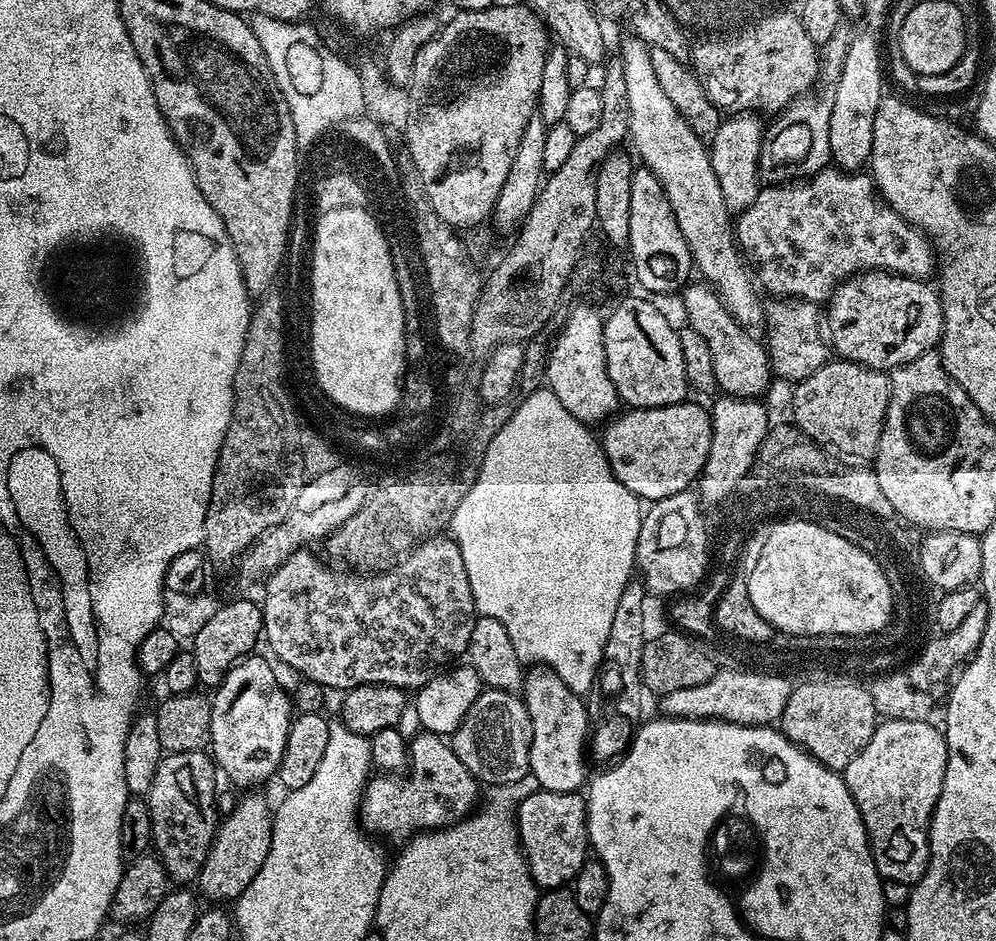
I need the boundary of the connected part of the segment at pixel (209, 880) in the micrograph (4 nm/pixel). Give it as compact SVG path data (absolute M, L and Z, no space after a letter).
M244 794L240 801L232 808L232 813L228 817L219 821L216 837L212 840L212 849L208 851L206 862L202 866L198 877L198 885L200 884L199 895L206 899L212 900L208 902L224 902L220 900L229 900L235 902L239 900L240 895L246 890L246 886L250 886L250 882L254 882L254 874L258 874L258 870L262 870L262 862L266 862L266 854L270 850L270 842L272 841L272 821L274 819L273 809L268 809L268 804L260 796L252 796L256 794Z

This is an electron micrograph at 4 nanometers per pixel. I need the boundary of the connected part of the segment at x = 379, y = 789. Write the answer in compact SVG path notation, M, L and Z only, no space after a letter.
M423 730L417 733L408 746L406 774L376 774L364 786L358 819L369 833L377 832L372 833L377 837L407 842L418 832L446 828L477 807L478 781L466 766L462 766L451 743L443 735Z

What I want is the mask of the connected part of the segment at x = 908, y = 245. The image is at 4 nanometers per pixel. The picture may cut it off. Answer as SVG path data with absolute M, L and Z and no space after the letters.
M825 166L821 172L795 182L761 187L755 204L735 217L734 239L743 255L756 263L759 287L773 292L771 295L776 298L827 301L841 282L865 270L887 270L897 276L928 278L938 264L932 241L882 203L871 175L863 171L841 172L835 166Z

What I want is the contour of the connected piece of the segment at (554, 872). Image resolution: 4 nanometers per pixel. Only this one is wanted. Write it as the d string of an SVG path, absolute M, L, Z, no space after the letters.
M539 791L530 794L516 809L516 829L520 832L520 847L528 859L528 869L537 889L551 890L571 885L576 879L578 870L582 870L584 861L590 856L590 841L588 839L588 806L585 797L579 791L546 792Z

